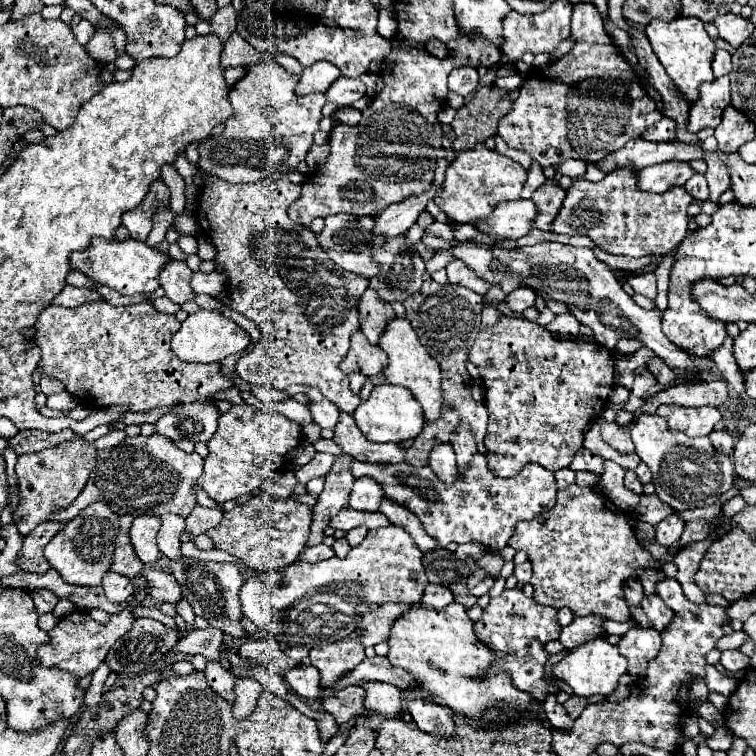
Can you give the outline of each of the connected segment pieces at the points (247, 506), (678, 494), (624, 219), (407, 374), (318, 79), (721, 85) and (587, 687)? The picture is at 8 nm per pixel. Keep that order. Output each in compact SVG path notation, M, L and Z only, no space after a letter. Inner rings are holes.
M265 492L261 496L249 498L245 504L235 506L229 512L223 512L221 522L207 532L207 536L213 540L215 548L239 558L247 568L255 572L267 572L267 570L279 570L293 564L293 560L299 558L299 554L305 550L305 540L309 538L309 526L311 526L311 508L301 504L299 500L291 498L275 498L267 496Z
M657 414L641 416L631 428L631 438L635 442L637 456L653 474L651 482L655 484L655 494L675 512L707 508L715 504L735 480L731 458L727 454L719 454L707 436L689 438L683 432L669 430L667 420Z
M619 168L617 172L607 174L599 182L589 182L585 178L577 178L567 188L565 204L561 204L561 212L557 214L557 220L551 222L551 232L555 234L567 234L567 236L589 236L595 246L609 254L623 254L641 258L647 254L669 254L671 248L681 244L681 240L687 234L687 208L691 204L691 196L685 192L685 188L669 188L665 194L649 194L641 192L637 188L637 172L633 168Z
M393 318L387 326L385 332L381 334L381 342L379 346L387 352L387 366L383 368L383 376L387 378L387 382L391 384L399 384L407 390L413 392L413 396L421 402L423 410L425 410L425 422L431 422L435 418L439 418L441 412L441 368L437 364L435 358L431 358L431 354L425 350L425 346L419 342L409 318Z
M317 62L303 70L295 92L297 96L305 96L311 92L325 92L339 76L341 76L339 68L333 66L331 62Z
M721 76L713 82L705 82L699 88L699 100L689 110L689 132L699 132L701 128L715 128L721 122L721 112L731 104L729 98L729 78Z
M597 638L597 640L585 642L583 646L573 648L563 660L553 664L551 670L559 680L567 682L577 696L585 696L585 698L593 694L607 696L617 688L617 680L625 674L627 660L617 652L617 646L609 644L605 638Z

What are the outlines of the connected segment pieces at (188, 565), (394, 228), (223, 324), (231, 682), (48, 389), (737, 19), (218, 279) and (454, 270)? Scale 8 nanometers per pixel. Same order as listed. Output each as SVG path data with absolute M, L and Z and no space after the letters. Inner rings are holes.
M181 558L179 562L169 560L169 572L175 576L183 590L183 598L189 600L193 612L209 622L213 628L221 628L223 634L229 634L231 638L243 638L247 632L241 626L241 602L239 602L239 590L243 586L241 572L237 564L219 564L219 562L201 562L193 558Z
M433 184L433 190L427 190L427 192L417 194L417 196L409 196L409 198L397 202L395 206L385 208L377 216L377 224L375 224L373 234L375 236L383 234L385 238L393 238L393 236L399 236L399 234L407 232L417 222L419 214L425 210L427 202L433 200L439 192L441 190L435 188L435 184Z
M197 310L195 314L187 316L187 320L181 324L179 332L171 340L173 352L183 362L221 362L229 354L237 354L249 346L249 334L235 324L231 318L223 316L219 310Z
M207 660L205 676L207 676L209 686L211 686L219 696L223 696L227 702L235 702L233 686L235 686L235 680L237 680L237 678L235 678L227 668L223 668L219 662Z
M43 376L41 382L39 382L39 386L41 386L41 392L43 392L45 396L51 396L51 394L55 394L55 392L63 392L63 390L65 390L65 386L63 386L59 380L53 380L51 376Z
M731 12L717 16L715 26L719 30L719 36L725 42L729 42L733 48L739 48L753 34L753 24L741 16L731 14Z
M193 272L191 278L191 288L195 294L209 294L209 296L217 296L223 292L227 282L227 276L221 272L211 272L211 274L203 274L203 272Z
M453 260L447 266L447 276L451 284L461 284L465 288L471 288L473 292L485 296L487 290L491 288L491 284L485 284L485 280L481 280L471 268L467 268L467 264L463 260Z

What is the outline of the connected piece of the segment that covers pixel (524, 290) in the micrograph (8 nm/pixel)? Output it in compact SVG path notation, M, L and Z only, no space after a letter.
M521 286L521 288L517 288L515 292L511 292L505 302L507 302L507 306L509 306L515 314L523 314L527 308L535 306L535 300L537 300L535 290L529 288L529 286Z

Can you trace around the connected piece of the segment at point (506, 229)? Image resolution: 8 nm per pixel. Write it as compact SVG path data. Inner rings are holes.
M515 200L513 204L497 204L489 220L477 220L477 224L473 226L481 234L493 236L497 240L505 240L505 238L517 240L533 228L535 216L537 216L537 208L531 200Z

